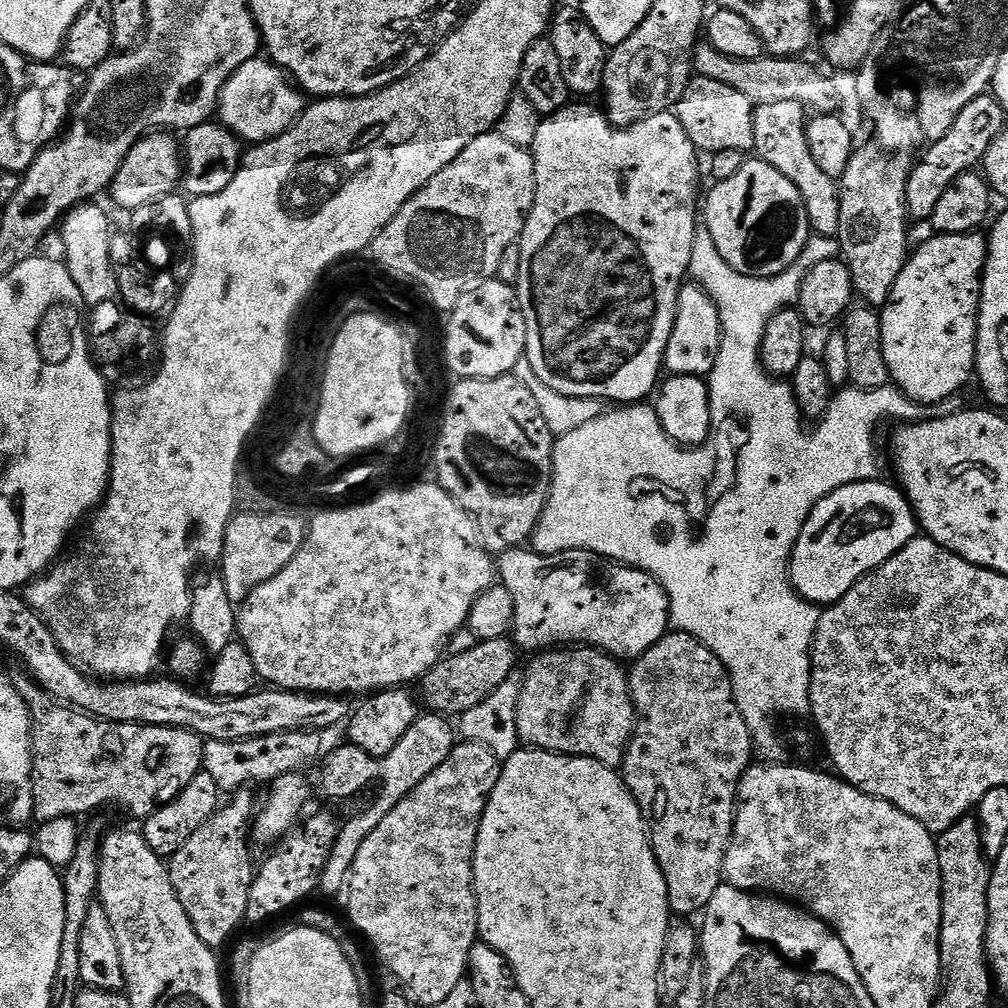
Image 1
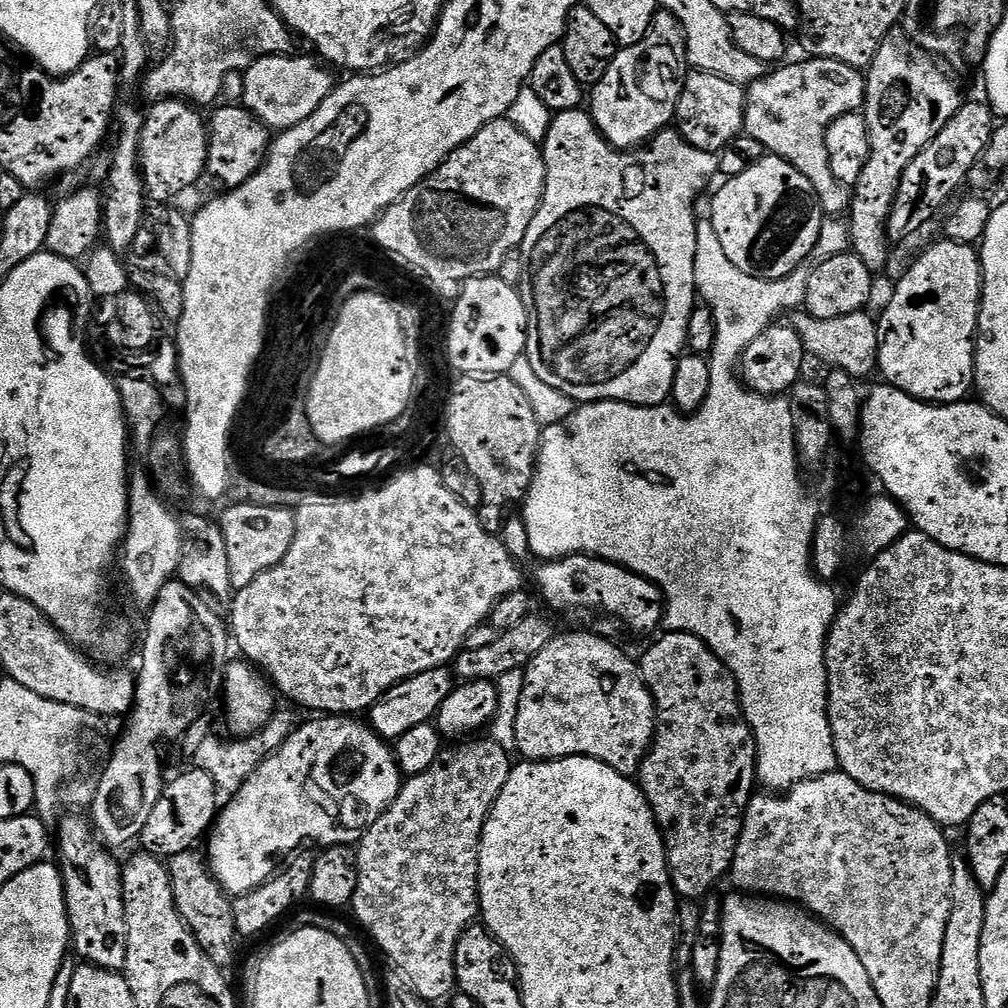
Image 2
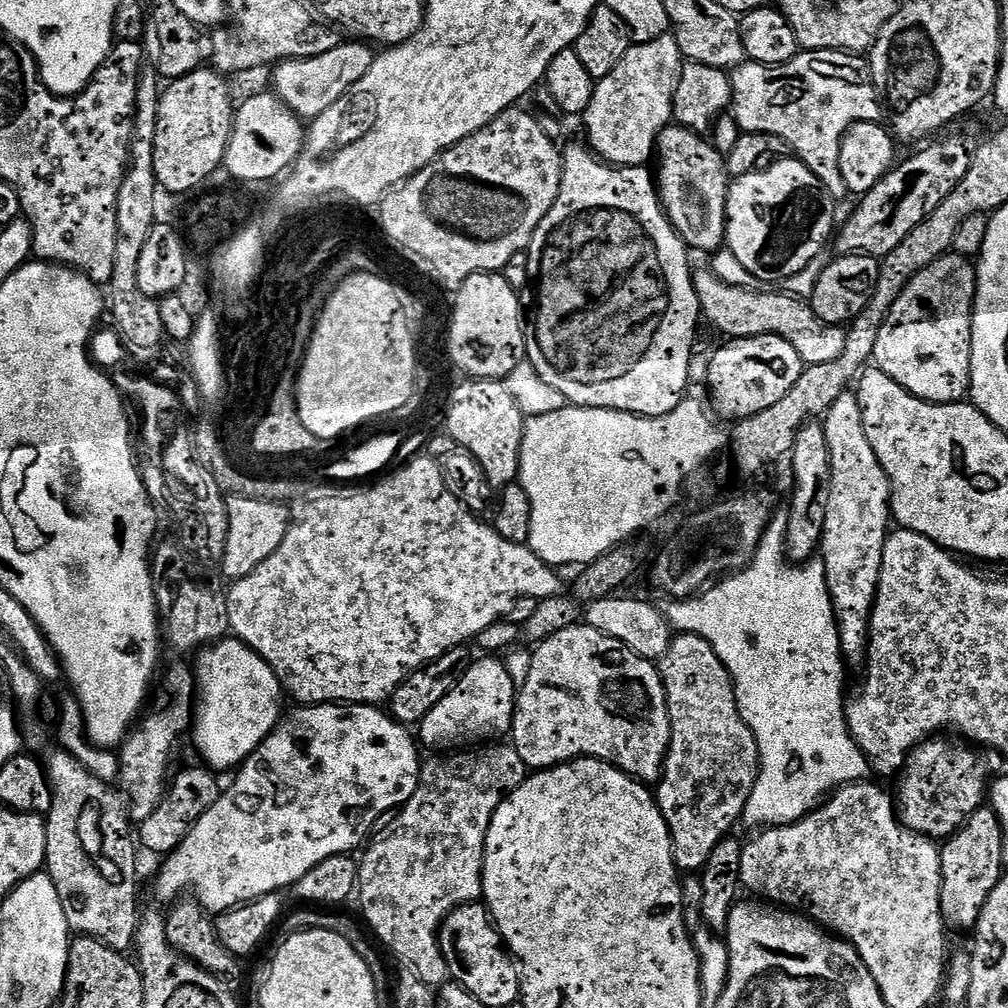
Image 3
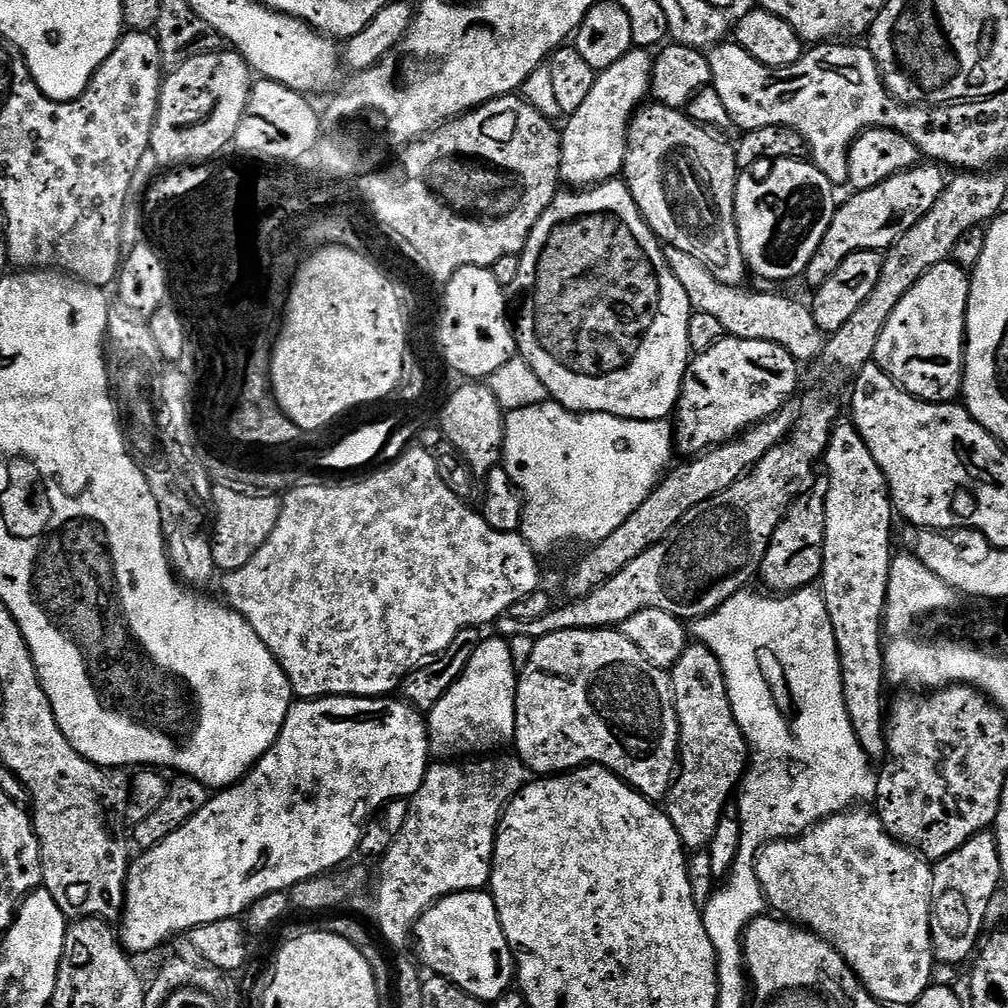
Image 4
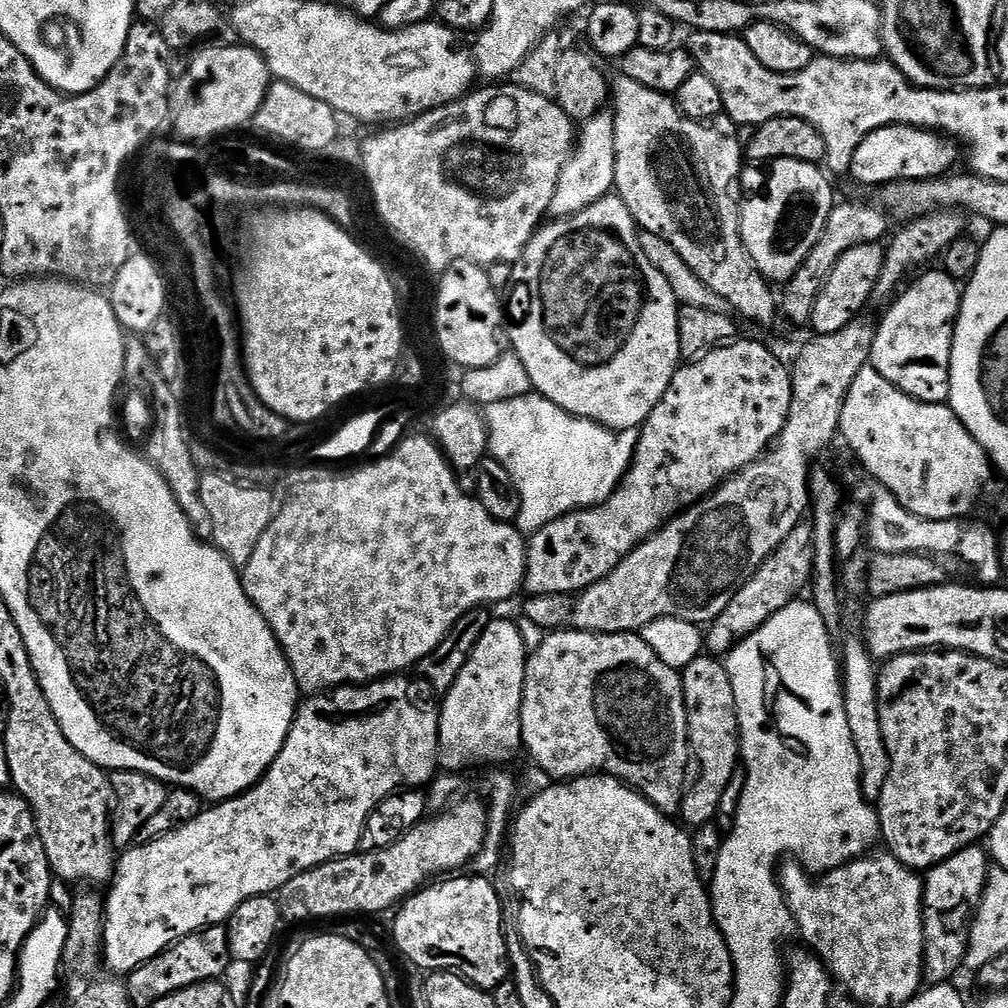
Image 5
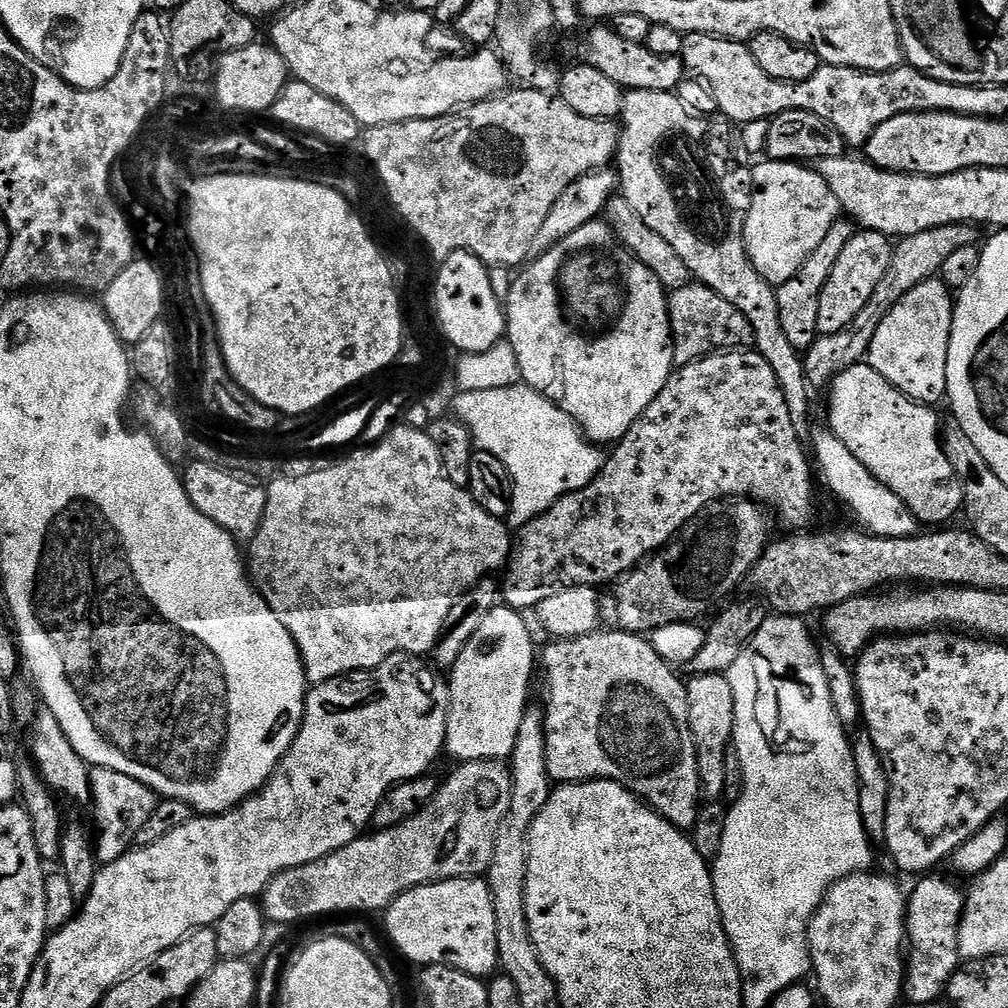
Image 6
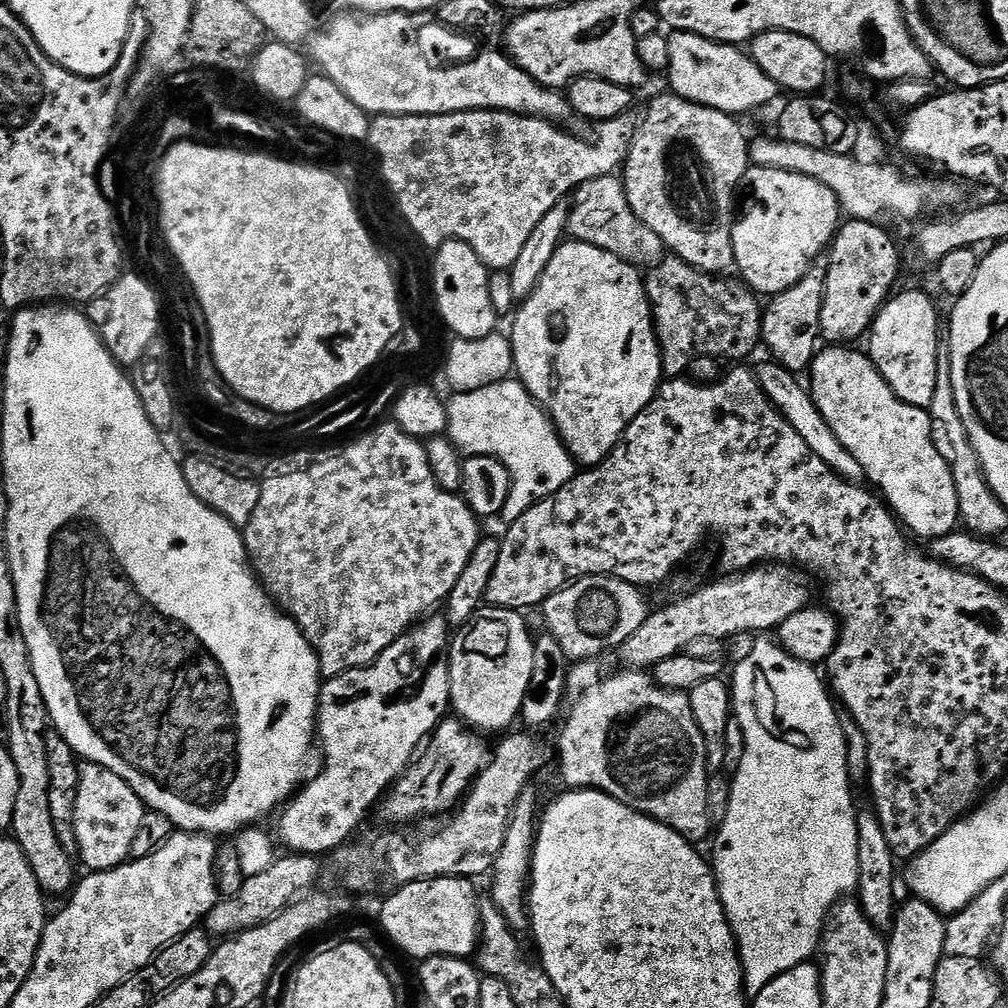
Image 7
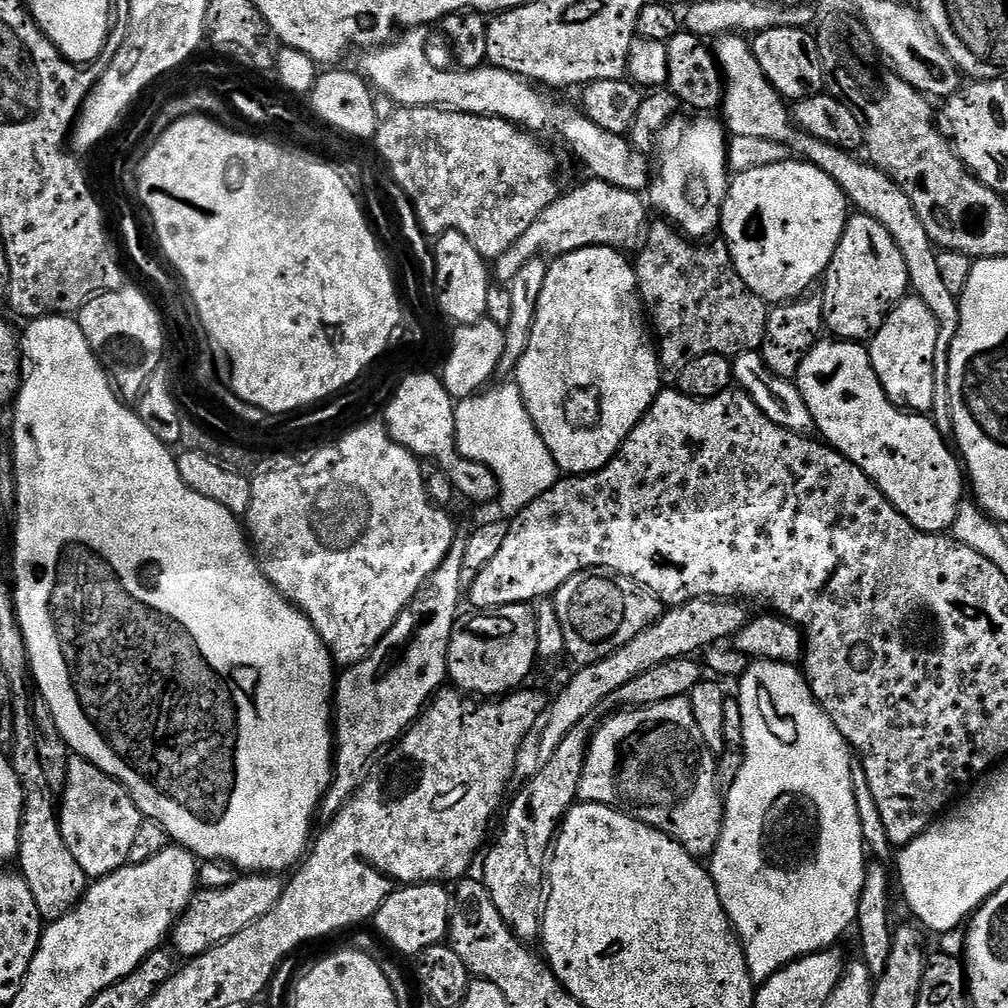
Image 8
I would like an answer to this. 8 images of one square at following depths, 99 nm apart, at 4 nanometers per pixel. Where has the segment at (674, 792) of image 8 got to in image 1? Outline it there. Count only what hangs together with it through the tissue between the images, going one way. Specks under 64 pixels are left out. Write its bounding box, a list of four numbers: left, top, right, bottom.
[517,646,636,769]

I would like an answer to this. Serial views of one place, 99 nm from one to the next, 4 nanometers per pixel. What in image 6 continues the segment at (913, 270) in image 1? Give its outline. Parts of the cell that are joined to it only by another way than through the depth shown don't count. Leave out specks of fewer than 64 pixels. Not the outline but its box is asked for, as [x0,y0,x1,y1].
[866,278,953,406]

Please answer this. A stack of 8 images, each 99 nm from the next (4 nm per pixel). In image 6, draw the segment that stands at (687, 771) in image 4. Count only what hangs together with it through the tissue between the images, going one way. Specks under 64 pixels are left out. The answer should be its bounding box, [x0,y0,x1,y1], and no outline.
[687,674,734,801]

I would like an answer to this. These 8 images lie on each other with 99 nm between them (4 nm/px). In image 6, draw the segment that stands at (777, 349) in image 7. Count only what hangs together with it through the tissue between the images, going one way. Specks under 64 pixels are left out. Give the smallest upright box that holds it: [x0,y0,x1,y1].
[776,218,854,354]

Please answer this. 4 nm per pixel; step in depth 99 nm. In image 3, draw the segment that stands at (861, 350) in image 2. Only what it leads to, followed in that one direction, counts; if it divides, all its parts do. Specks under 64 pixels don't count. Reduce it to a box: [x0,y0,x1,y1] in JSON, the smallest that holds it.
[692,270,845,366]

